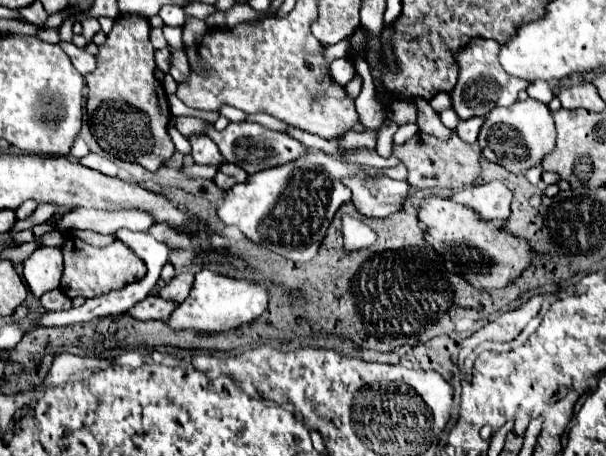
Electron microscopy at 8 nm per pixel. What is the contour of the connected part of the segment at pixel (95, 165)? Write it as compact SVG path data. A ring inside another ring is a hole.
M88 153L86 157L78 159L78 163L82 163L84 167L92 167L92 169L104 173L104 175L118 175L118 167L112 161L104 159L104 157L96 155L96 153Z

